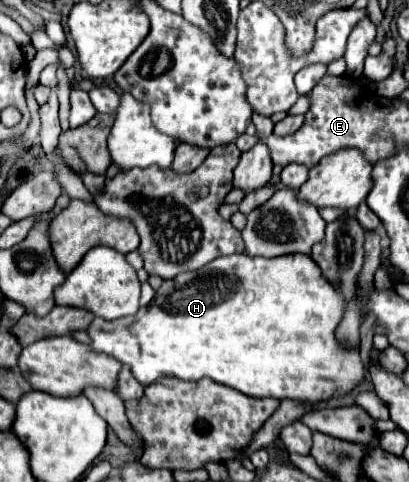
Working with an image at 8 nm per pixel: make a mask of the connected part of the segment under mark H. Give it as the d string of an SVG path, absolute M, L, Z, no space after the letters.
M240 253L214 259L204 269L188 271L184 277L166 279L152 303L142 307L134 317L116 321L94 317L86 331L92 351L106 353L122 365L128 365L144 387L160 377L178 377L182 381L200 381L208 377L250 397L320 403L352 391L364 377L358 351L340 351L340 347L336 347L334 329L342 315L344 299L328 287L328 281L320 275L320 267L316 267L308 255L248 259L248 255Z

